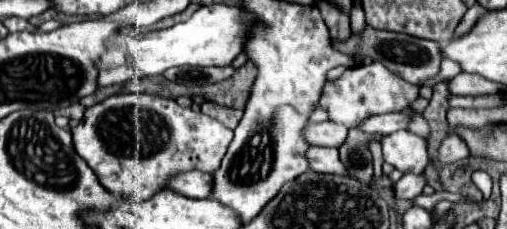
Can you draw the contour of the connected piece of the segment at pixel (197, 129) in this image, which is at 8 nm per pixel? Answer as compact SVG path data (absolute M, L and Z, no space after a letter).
M122 93L88 107L78 127L72 129L72 137L76 153L116 197L118 205L120 199L134 199L139 203L141 194L132 197L136 187L142 187L142 201L150 199L166 189L168 179L180 171L198 169L214 173L232 141L232 131L202 111L180 107L174 99Z

